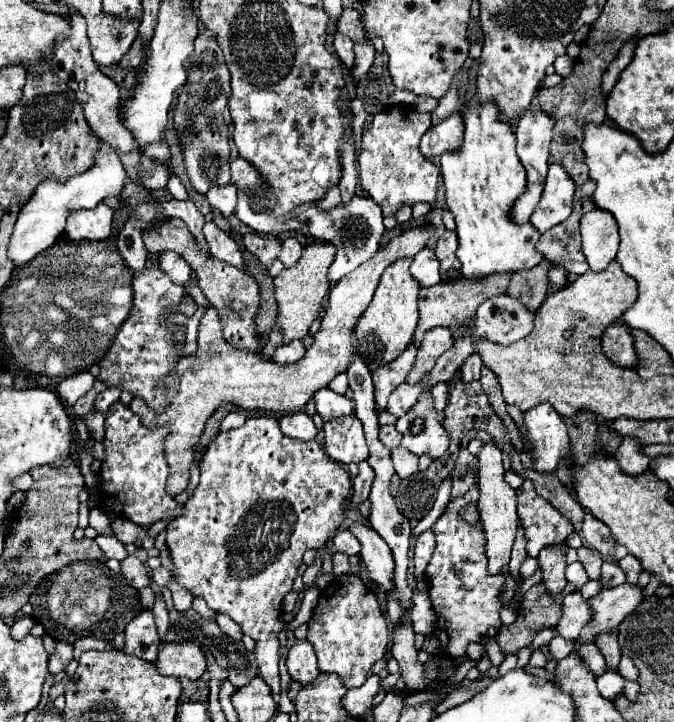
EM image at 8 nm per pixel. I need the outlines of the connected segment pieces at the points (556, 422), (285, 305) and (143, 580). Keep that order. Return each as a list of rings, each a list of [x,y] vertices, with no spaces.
[[[541,403],[525,411],[525,427],[525,447],[533,445],[533,449],[527,451],[537,457],[533,461],[533,469],[537,473],[555,475],[559,459],[571,455],[573,449],[561,415],[549,403]]]
[[[311,243],[303,249],[301,259],[293,267],[285,267],[275,277],[275,295],[279,303],[279,323],[283,327],[283,343],[303,339],[309,333],[311,323],[321,315],[325,297],[331,289],[327,273],[335,259],[335,253],[337,249],[331,243]]]
[[[129,555],[127,559],[121,561],[121,571],[123,571],[123,577],[135,589],[143,589],[143,587],[149,587],[151,585],[151,577],[149,577],[147,567],[135,555]]]

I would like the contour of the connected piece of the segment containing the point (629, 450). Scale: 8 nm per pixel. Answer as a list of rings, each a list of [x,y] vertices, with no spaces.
[[[633,437],[623,439],[621,447],[615,453],[615,459],[629,475],[639,475],[649,467],[649,457],[643,453],[643,445]]]

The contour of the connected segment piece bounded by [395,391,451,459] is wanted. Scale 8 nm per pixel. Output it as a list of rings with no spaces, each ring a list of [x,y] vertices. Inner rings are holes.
[[[423,391],[421,397],[417,399],[417,403],[397,421],[395,425],[399,429],[399,433],[403,435],[403,441],[401,445],[405,449],[409,449],[411,453],[415,453],[417,457],[421,455],[429,455],[431,459],[439,459],[447,449],[449,449],[449,435],[447,431],[443,429],[443,425],[439,423],[439,417],[437,417],[437,411],[435,411],[435,405],[433,405],[433,395],[431,391]]]

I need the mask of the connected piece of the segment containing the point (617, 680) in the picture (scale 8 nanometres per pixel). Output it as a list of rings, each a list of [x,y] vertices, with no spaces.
[[[607,671],[599,677],[599,693],[601,697],[613,701],[615,697],[623,695],[623,689],[625,689],[625,681],[619,673],[613,673],[613,671]]]

